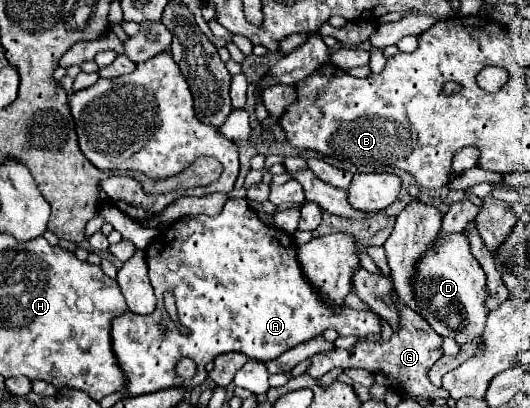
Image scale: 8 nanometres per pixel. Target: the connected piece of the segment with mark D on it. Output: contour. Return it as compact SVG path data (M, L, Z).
M450 234L436 252L432 248L426 252L426 256L416 266L414 290L422 316L440 336L450 336L458 344L482 344L488 318L486 300L490 292L486 286L486 274L472 256L468 238L464 234Z

